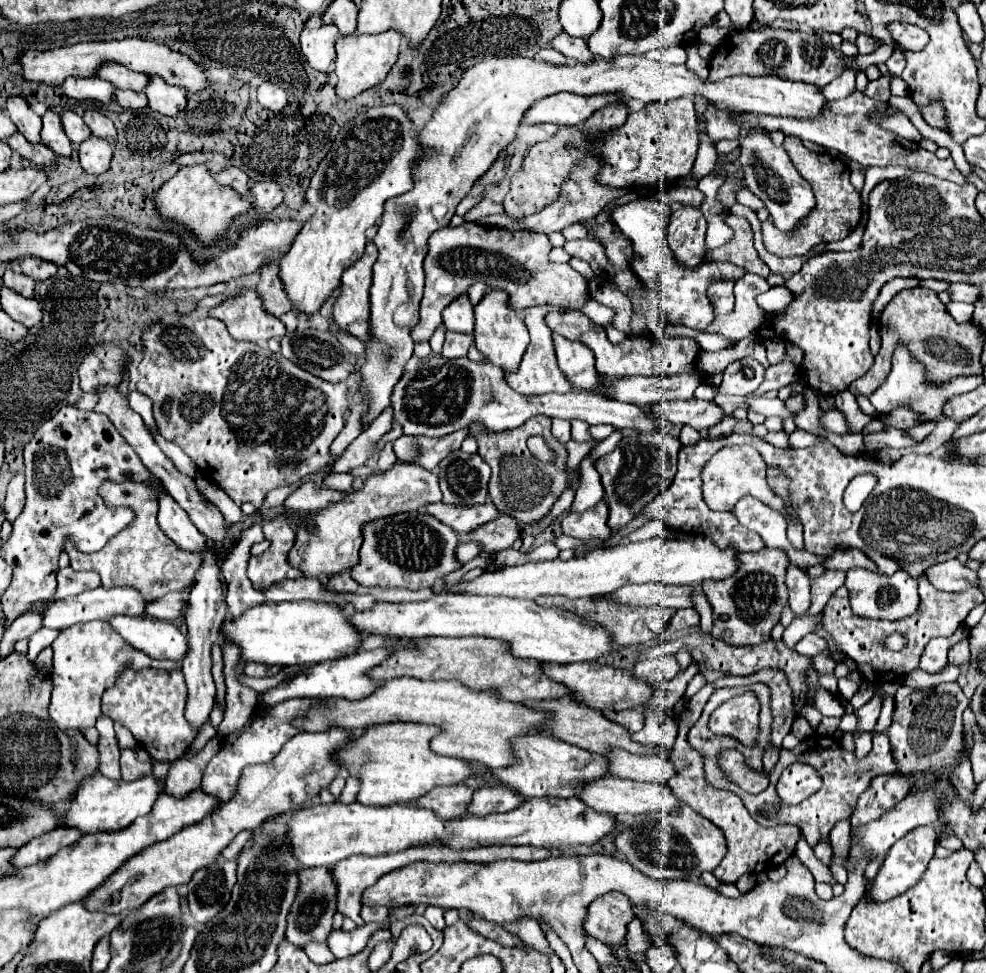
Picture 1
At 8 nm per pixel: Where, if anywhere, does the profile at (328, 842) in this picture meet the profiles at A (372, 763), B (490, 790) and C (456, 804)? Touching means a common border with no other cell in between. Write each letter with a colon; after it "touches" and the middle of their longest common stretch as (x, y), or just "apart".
A: touches (380, 805)
B: touches (497, 812)
C: touches (437, 814)

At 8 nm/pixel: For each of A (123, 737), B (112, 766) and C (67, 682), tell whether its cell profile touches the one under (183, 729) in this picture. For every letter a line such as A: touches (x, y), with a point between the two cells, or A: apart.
A: touches (127, 730)
B: touches (108, 716)
C: touches (135, 669)

